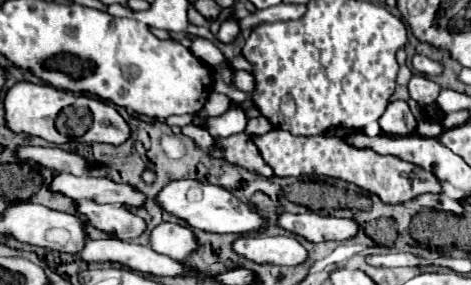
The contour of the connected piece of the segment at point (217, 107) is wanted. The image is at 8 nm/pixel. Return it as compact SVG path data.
M211 92L199 116L221 116L229 108L229 98L219 92Z

